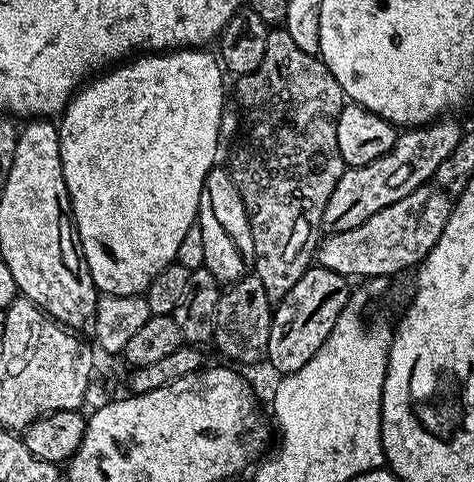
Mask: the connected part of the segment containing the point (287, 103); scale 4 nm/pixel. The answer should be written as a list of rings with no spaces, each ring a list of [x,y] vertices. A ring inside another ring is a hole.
[[[284,27],[270,28],[263,63],[259,63],[253,73],[237,77],[235,83],[237,101],[241,104],[239,113],[244,128],[246,125],[249,130],[240,134],[241,142],[234,147],[227,168],[235,187],[239,187],[239,195],[251,223],[251,239],[255,239],[252,272],[267,290],[269,302],[276,303],[285,298],[287,291],[291,291],[291,287],[295,287],[295,283],[299,283],[314,264],[323,233],[323,211],[327,207],[327,199],[331,199],[331,191],[335,191],[347,168],[335,139],[337,120],[347,98],[343,87],[339,87],[339,79],[331,75],[320,56],[299,51]]]

